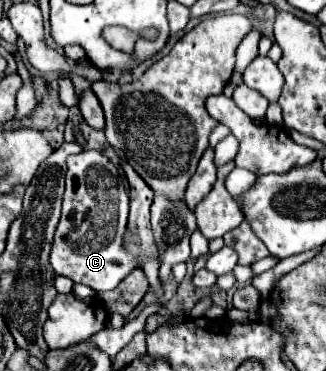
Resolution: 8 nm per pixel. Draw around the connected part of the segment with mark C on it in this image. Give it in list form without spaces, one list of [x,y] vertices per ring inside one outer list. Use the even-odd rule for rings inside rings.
[[[82,151],[68,157],[62,217],[50,249],[50,263],[56,275],[84,283],[96,293],[114,289],[134,269],[130,253],[122,247],[128,223],[128,189],[118,171],[100,151]]]

